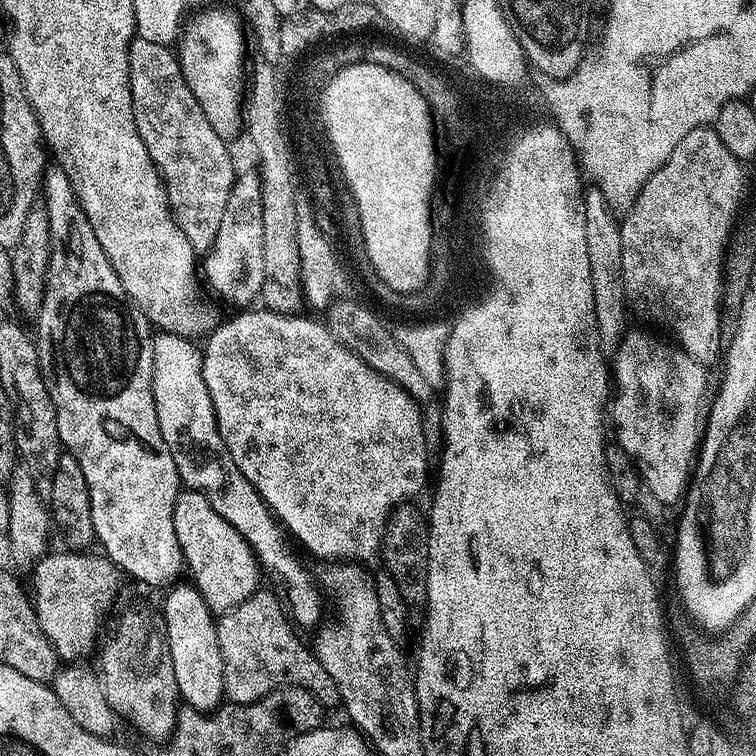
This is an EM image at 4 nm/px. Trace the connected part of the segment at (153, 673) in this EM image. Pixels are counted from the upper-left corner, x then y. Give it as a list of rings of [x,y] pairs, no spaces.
[[[128,608],[112,624],[108,637],[99,645],[95,653],[96,664],[94,671],[100,677],[102,694],[106,694],[106,702],[117,717],[125,716],[142,735],[148,740],[163,742],[176,729],[176,713],[178,711],[178,697],[180,691],[174,682],[174,666],[168,657],[168,650],[163,635],[152,625],[152,620],[144,612],[136,608]]]

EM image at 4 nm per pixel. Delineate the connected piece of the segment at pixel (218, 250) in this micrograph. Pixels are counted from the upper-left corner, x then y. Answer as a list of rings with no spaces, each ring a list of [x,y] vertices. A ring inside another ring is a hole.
[[[257,173],[237,175],[227,196],[226,208],[211,248],[202,260],[202,276],[211,290],[234,308],[246,308],[259,297],[264,284],[261,184]]]

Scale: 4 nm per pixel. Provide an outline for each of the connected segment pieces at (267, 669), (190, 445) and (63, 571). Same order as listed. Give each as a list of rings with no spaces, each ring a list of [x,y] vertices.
[[[258,590],[253,596],[246,598],[246,602],[234,606],[234,610],[223,613],[216,620],[216,642],[224,663],[225,697],[234,704],[253,704],[255,700],[268,696],[277,688],[291,686],[305,688],[321,702],[327,702],[331,696],[333,699],[337,695],[336,685],[332,683],[324,667],[317,662],[315,655],[300,645],[275,598],[264,591]]]
[[[160,332],[152,337],[152,397],[154,398],[154,406],[156,407],[156,418],[158,420],[158,430],[162,434],[162,442],[170,450],[170,454],[174,458],[174,466],[178,470],[180,475],[180,483],[185,489],[200,492],[206,498],[206,502],[210,502],[210,506],[214,508],[222,516],[226,518],[226,522],[232,520],[269,520],[273,516],[272,512],[268,509],[268,505],[265,504],[263,498],[256,492],[256,485],[241,474],[238,470],[238,466],[230,458],[230,454],[226,450],[226,446],[222,442],[220,437],[220,431],[216,425],[216,415],[214,414],[214,408],[210,402],[210,396],[206,390],[204,379],[200,371],[202,370],[202,352],[199,347],[195,348],[193,341],[186,336],[179,336],[173,332]]]
[[[76,550],[63,551],[49,551],[31,565],[30,603],[36,625],[52,643],[57,657],[64,662],[76,662],[84,658],[80,656],[86,655],[88,651],[91,653],[97,643],[96,631],[112,602],[116,580],[112,577],[114,565],[103,555],[88,556],[92,554],[81,554]]]

